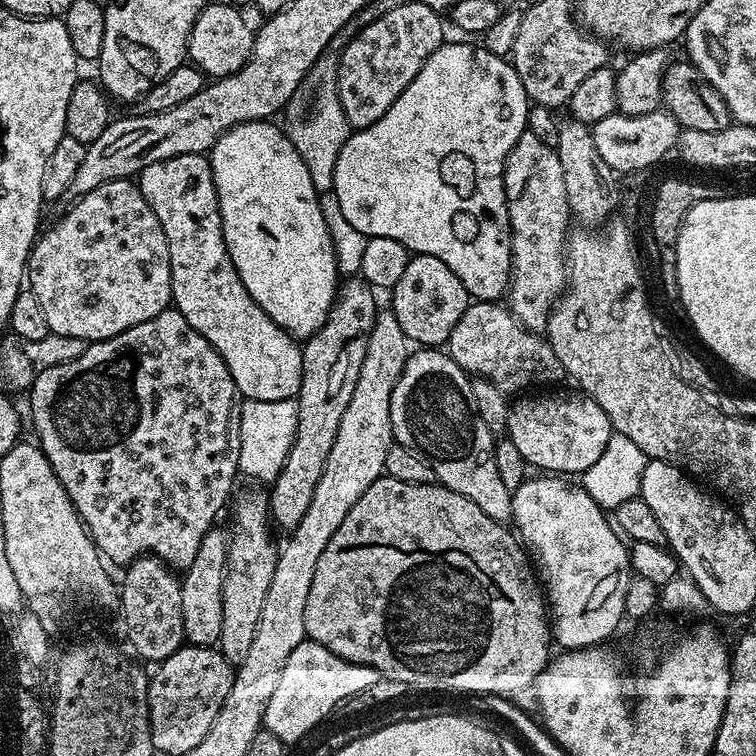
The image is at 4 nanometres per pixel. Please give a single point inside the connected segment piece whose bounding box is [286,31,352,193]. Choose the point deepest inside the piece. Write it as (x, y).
(318, 134)

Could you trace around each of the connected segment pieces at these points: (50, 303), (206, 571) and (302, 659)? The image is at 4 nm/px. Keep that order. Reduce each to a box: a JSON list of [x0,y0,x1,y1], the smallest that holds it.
[[26,179,172,342],[182,526,230,648],[263,638,381,746]]

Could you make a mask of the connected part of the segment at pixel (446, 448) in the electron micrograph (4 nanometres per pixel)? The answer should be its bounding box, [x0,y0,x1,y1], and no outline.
[390,346,512,522]

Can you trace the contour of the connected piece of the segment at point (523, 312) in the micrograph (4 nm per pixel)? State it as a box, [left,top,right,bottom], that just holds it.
[504,130,570,334]

